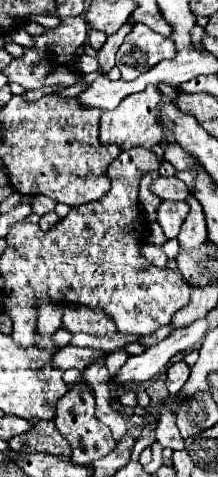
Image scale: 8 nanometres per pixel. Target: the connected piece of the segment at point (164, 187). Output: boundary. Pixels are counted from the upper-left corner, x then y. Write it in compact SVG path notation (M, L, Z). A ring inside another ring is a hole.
M159 177L151 185L151 191L155 195L159 195L161 199L181 199L181 201L185 201L191 195L189 187L181 179L175 179L175 177Z

